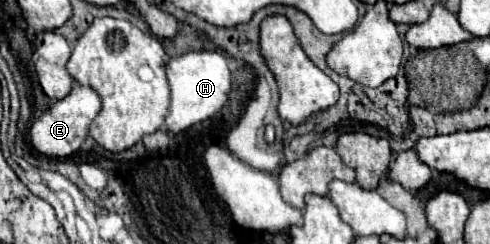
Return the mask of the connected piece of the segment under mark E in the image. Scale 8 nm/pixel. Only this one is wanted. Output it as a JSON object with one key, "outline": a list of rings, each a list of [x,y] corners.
{"outline":[[[74,83],[72,91],[56,101],[48,111],[42,113],[40,119],[32,121],[30,125],[30,143],[36,151],[40,151],[42,155],[48,157],[68,157],[74,151],[80,149],[82,141],[88,137],[88,125],[92,123],[92,119],[100,113],[100,97],[98,93],[94,93],[94,89],[84,87]]]}

